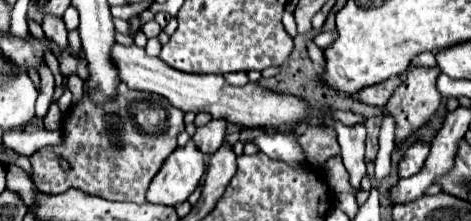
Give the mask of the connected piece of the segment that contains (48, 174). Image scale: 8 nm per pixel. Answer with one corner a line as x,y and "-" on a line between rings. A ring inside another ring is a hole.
127,84
119,86
119,98
113,104
107,104
107,108
95,108
93,104
89,104
89,98
85,94
85,98
71,108
69,118
65,118
63,124
63,144
61,146
45,146
41,150
37,150
29,160
33,164
33,180
37,184
37,188
45,194
61,194
69,188
79,188
87,194
93,196
101,196
105,200
117,200
117,202
135,202
135,204
147,204
147,188
149,182
153,180
153,176
157,174
157,170
161,168
161,164
165,162
165,158
177,148
177,136
185,130
183,124
183,116
185,112
181,112
179,108
175,108
171,102
167,102
165,98
157,96
157,94
147,94
147,92
139,92
139,90
131,90
-
137,100
153,100
165,106
167,110
167,130
159,132
159,134
143,134
137,124
133,122
133,114
131,114
131,104
-
57,158
65,158
71,164
71,172
63,172

